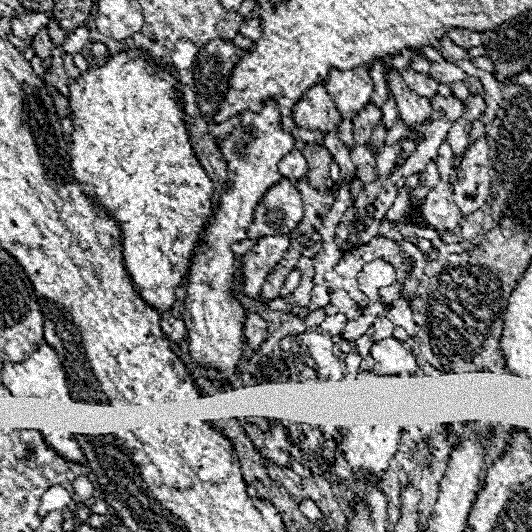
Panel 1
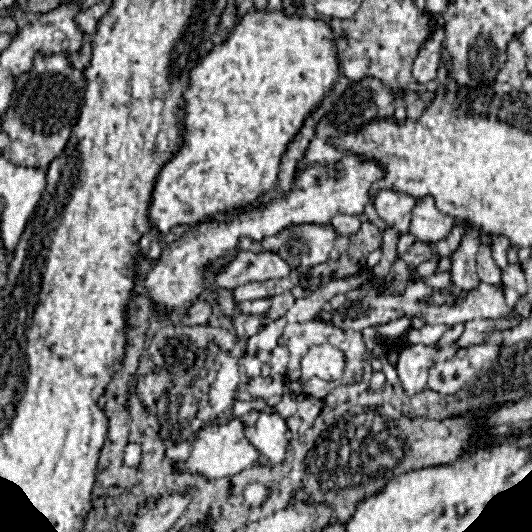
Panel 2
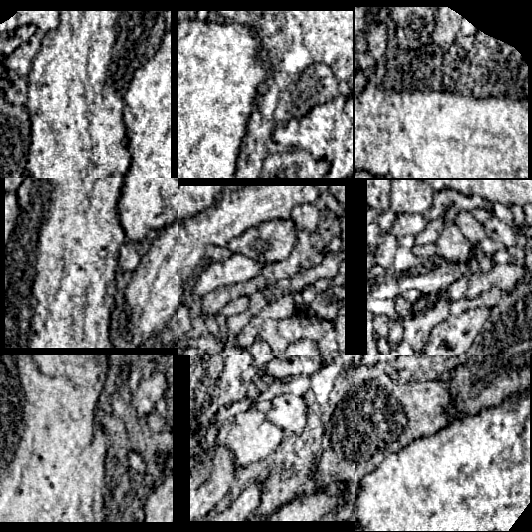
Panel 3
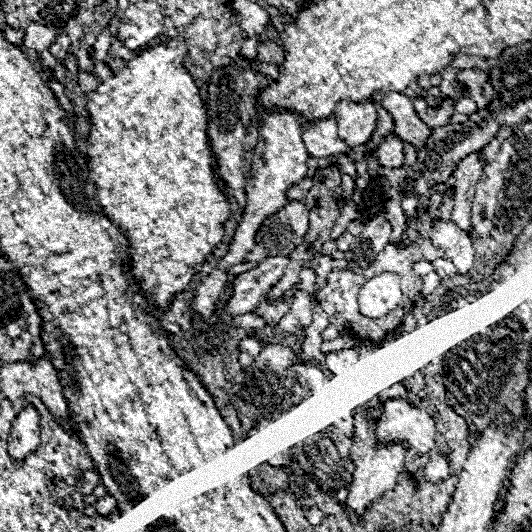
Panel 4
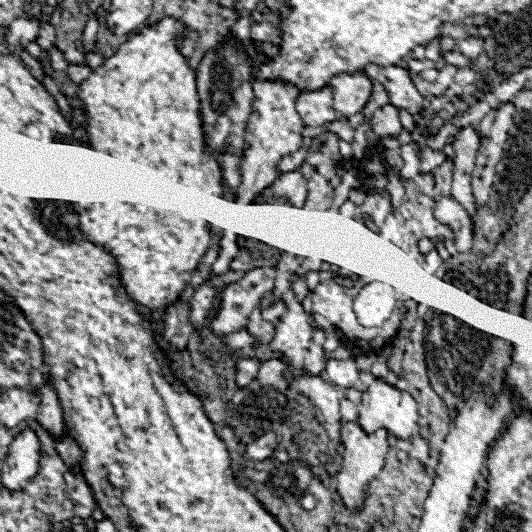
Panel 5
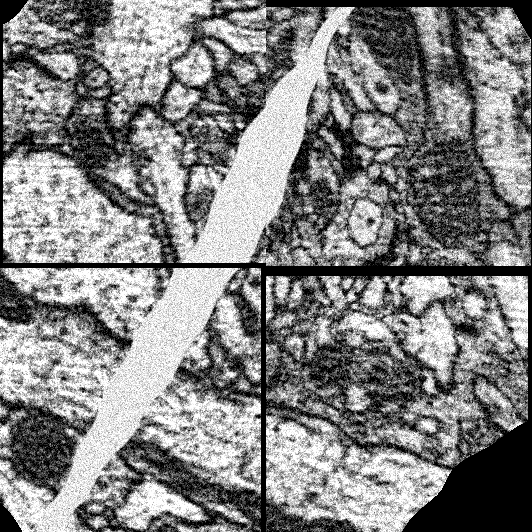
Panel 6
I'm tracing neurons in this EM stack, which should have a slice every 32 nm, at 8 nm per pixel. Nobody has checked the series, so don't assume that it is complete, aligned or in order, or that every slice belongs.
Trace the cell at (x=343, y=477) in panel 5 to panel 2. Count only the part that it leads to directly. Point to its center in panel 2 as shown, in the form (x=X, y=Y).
(x=222, y=452)

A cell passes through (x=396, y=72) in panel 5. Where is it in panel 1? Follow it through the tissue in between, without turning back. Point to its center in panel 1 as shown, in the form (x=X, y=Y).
(x=412, y=110)

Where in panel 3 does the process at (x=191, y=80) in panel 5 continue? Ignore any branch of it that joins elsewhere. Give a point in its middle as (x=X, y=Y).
(x=192, y=104)

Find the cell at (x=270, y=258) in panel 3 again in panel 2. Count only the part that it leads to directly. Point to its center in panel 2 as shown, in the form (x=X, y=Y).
(x=309, y=246)

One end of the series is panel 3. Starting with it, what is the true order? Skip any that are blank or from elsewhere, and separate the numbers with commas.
3, 1, 2, 6, 4, 5

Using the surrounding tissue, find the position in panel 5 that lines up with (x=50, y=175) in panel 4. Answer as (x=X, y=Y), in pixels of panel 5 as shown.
(x=28, y=210)

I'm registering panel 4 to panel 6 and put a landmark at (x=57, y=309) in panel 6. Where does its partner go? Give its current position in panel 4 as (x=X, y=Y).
(x=106, y=217)

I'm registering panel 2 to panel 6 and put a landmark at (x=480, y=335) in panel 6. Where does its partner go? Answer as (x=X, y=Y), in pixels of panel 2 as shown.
(x=224, y=503)

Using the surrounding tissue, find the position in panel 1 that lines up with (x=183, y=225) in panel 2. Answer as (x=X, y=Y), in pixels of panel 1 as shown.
(x=180, y=283)

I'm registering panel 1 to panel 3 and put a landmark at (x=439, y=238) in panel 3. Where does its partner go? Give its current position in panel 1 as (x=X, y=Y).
(x=400, y=113)

